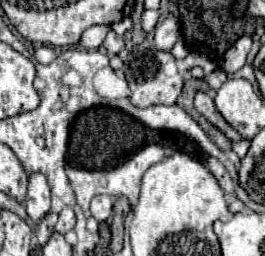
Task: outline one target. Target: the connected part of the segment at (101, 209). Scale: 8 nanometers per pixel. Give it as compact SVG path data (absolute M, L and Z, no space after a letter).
M95 196L91 200L91 216L97 222L105 222L113 212L113 200L109 196Z

